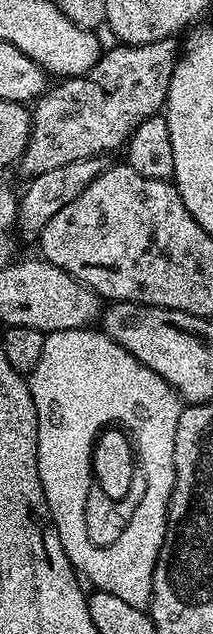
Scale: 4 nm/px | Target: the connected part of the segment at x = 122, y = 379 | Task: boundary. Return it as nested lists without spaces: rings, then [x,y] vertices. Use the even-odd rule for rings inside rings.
[[[89,327],[48,332],[43,341],[39,365],[28,372],[27,382],[37,410],[37,472],[49,506],[49,516],[53,518],[53,528],[59,533],[59,542],[63,545],[63,553],[67,553],[74,571],[86,584],[94,583],[92,586],[96,590],[115,593],[115,597],[127,601],[127,605],[148,608],[153,597],[155,565],[161,558],[161,548],[165,545],[171,493],[175,489],[175,429],[179,425],[183,406],[181,396],[173,390],[170,383],[159,377],[159,373],[147,369],[147,365],[143,365],[131,353],[127,353],[127,349],[111,341],[111,337],[107,337],[104,331]],[[106,425],[120,425],[131,432],[132,442],[139,452],[140,470],[147,477],[147,489],[143,493],[143,501],[139,501],[139,509],[135,509],[119,541],[106,547],[97,547],[91,537],[87,537],[85,506],[87,493],[95,483],[93,444]]]

